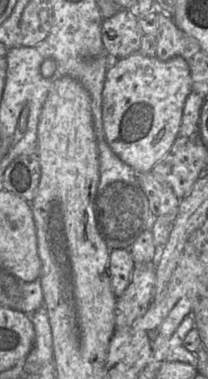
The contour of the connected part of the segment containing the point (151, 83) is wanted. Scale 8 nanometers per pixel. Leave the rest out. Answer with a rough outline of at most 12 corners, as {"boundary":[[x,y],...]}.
{"boundary":[[113,59],[102,91],[111,150],[150,171],[178,134],[187,61]]}

